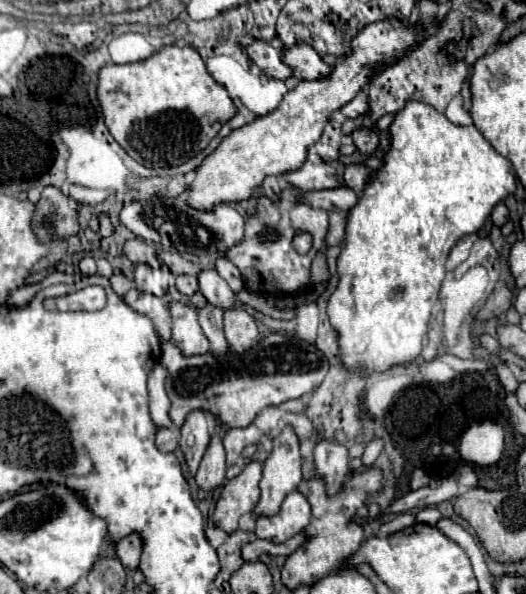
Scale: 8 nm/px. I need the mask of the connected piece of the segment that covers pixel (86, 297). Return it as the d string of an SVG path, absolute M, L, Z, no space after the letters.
M85 287L67 297L47 299L45 307L51 311L99 311L105 307L105 291L101 287Z

